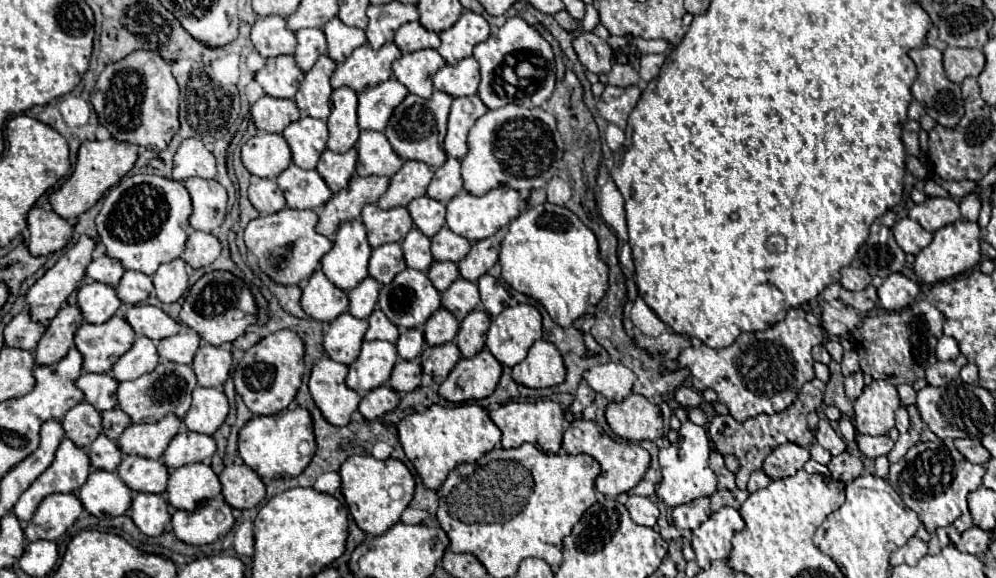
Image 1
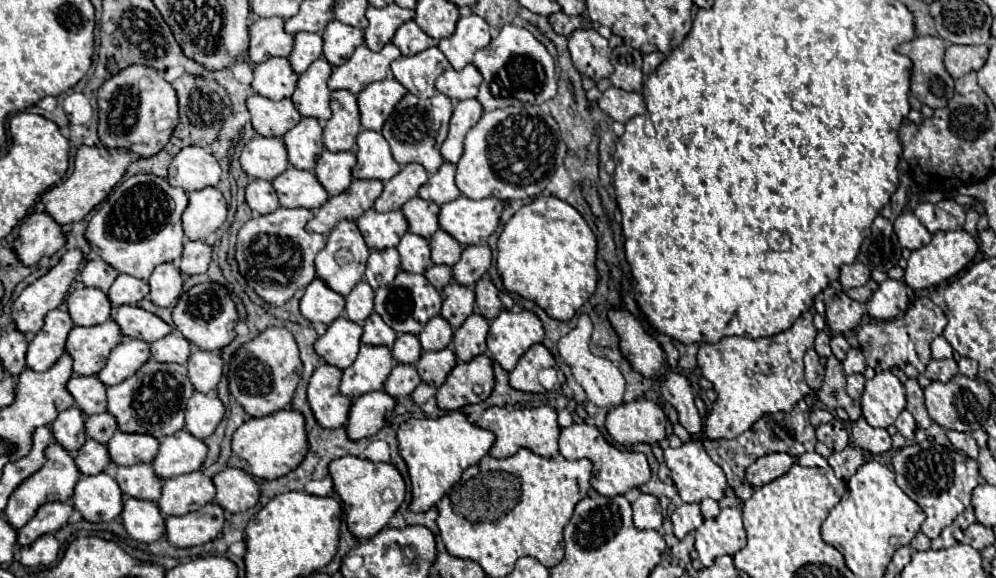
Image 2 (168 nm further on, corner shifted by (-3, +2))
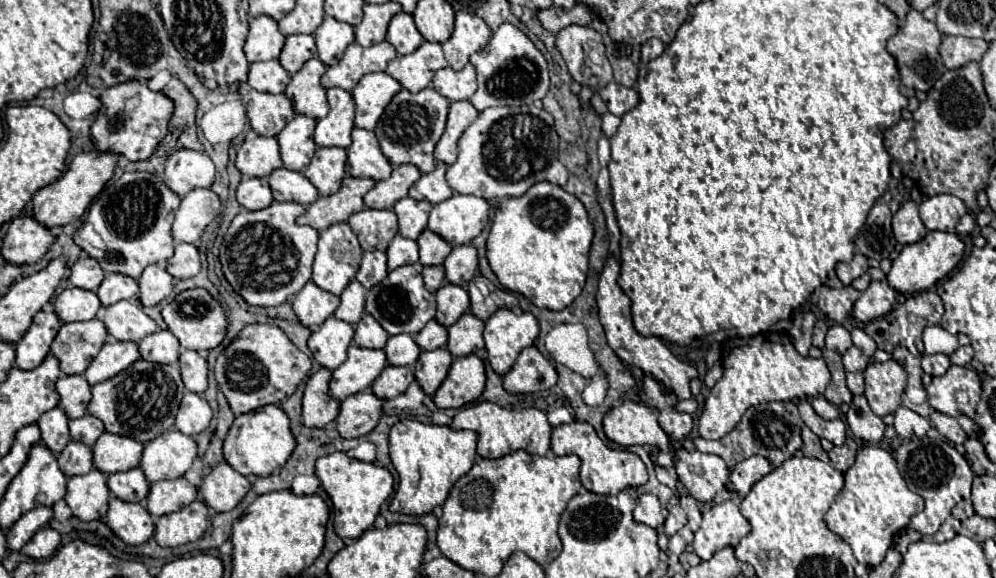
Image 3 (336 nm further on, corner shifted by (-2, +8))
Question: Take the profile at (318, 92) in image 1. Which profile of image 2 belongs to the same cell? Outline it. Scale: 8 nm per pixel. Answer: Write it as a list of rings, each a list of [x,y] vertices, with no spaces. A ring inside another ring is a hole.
[[[316,59],[300,77],[296,83],[296,91],[292,95],[292,103],[298,109],[302,117],[314,117],[320,121],[328,121],[330,111],[330,89],[326,81],[330,79],[330,65],[328,61]]]

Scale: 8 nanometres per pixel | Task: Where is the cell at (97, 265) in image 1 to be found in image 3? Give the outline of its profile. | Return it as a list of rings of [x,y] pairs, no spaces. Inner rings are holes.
[[[81,257],[73,267],[71,267],[71,275],[69,281],[79,287],[79,289],[89,289],[95,291],[105,279],[105,271],[101,269],[101,265],[93,259],[93,257]]]

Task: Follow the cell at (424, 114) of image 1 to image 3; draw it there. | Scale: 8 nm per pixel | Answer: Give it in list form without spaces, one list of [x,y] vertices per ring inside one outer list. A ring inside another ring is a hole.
[[[427,87],[419,93],[411,93],[407,89],[401,89],[391,99],[391,103],[385,107],[385,113],[381,115],[381,119],[375,127],[375,135],[379,139],[379,145],[385,153],[385,157],[391,161],[391,165],[413,163],[423,173],[429,173],[431,169],[435,169],[433,149],[445,131],[447,111],[449,111],[447,97],[437,93],[433,87]]]

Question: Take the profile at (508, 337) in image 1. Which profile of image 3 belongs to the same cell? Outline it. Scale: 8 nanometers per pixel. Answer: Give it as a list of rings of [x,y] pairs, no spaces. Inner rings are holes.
[[[511,309],[495,311],[483,331],[487,359],[495,373],[503,375],[515,363],[523,347],[533,345],[539,335],[539,323],[531,313],[513,313]]]

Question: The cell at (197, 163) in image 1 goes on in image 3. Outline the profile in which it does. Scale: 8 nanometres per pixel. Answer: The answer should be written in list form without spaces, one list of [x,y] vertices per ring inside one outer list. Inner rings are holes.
[[[177,149],[165,163],[165,185],[179,197],[185,197],[191,189],[211,187],[215,179],[215,165],[203,151]]]

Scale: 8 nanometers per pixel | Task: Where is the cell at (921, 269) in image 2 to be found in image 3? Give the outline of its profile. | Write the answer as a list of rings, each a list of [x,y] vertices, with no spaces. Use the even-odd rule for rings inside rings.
[[[929,231],[923,241],[905,245],[899,257],[893,261],[893,267],[887,275],[889,285],[899,293],[913,293],[931,289],[939,279],[943,279],[961,259],[965,253],[965,243],[957,233],[949,231]]]

